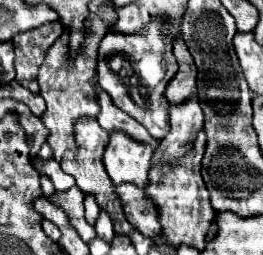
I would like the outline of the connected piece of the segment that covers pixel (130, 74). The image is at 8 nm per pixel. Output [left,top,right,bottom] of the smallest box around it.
[97,16,177,140]

